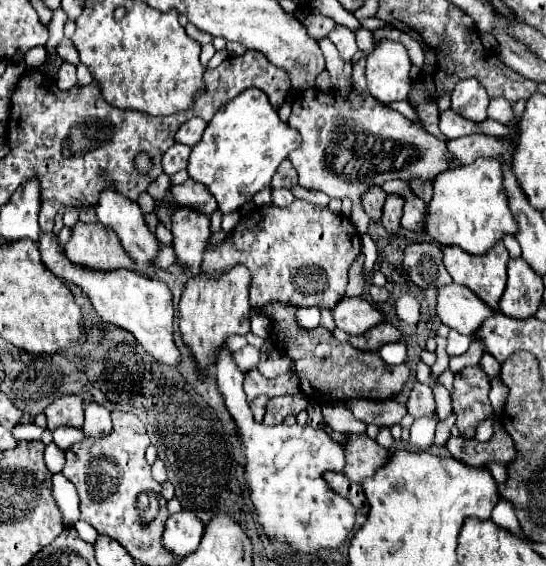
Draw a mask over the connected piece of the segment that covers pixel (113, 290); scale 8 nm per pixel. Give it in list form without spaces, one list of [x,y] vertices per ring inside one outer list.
[[[40,234],[38,240],[40,260],[46,270],[50,270],[56,278],[66,280],[74,286],[78,286],[92,302],[94,310],[104,322],[110,322],[114,326],[120,326],[134,334],[134,338],[150,352],[158,362],[168,364],[172,368],[178,366],[180,352],[172,338],[174,328],[174,306],[172,306],[172,292],[164,282],[152,280],[150,276],[144,276],[136,270],[92,270],[86,266],[76,266],[66,258],[62,252],[62,246],[58,244],[58,236],[52,234]]]

